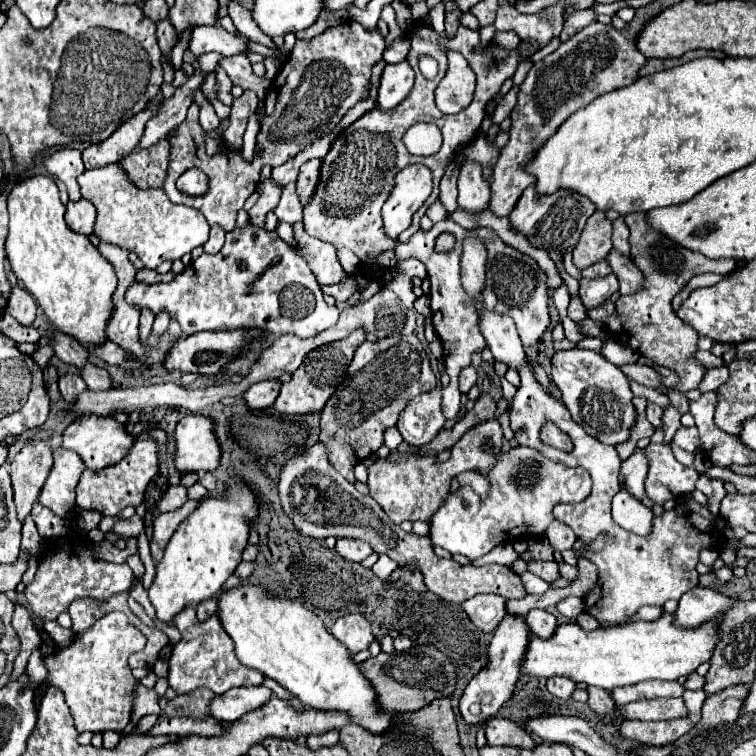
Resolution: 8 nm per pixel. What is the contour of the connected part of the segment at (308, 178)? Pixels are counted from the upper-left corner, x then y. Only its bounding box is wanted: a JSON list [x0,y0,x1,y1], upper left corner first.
[298,159,322,205]

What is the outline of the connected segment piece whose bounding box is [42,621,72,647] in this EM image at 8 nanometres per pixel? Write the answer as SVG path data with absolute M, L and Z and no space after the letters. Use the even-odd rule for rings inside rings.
M46 621L42 627L44 627L44 631L46 631L60 647L64 647L64 645L68 645L68 643L72 641L72 631L60 627L58 621Z

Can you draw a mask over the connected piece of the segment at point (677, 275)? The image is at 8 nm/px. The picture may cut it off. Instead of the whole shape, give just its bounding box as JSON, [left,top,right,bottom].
[604,213,736,393]

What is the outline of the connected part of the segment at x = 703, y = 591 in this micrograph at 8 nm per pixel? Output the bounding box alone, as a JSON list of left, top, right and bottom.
[674,585,736,629]

